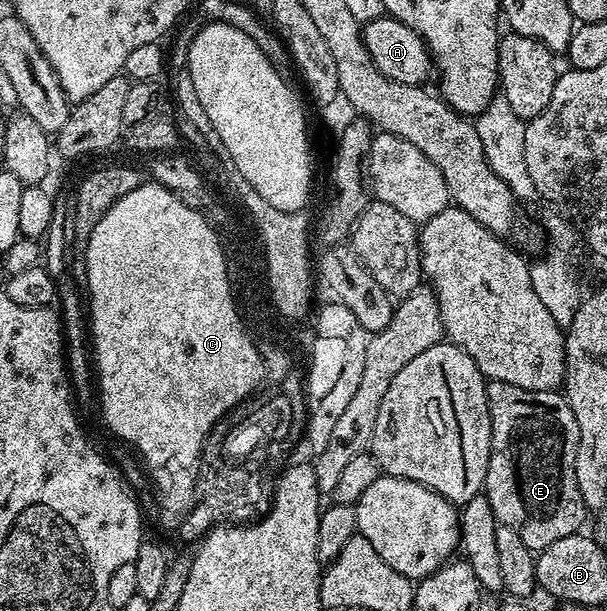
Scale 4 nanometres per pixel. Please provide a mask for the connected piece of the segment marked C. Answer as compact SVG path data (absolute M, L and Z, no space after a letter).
M147 180L139 188L127 192L127 196L119 199L103 215L99 224L95 224L85 253L89 293L87 322L91 327L91 354L95 359L95 378L99 383L101 414L121 442L131 438L137 446L144 449L144 454L150 454L157 462L191 457L195 453L195 444L200 443L209 422L215 422L217 414L221 412L232 411L236 402L243 401L256 386L262 385L264 376L263 364L257 365L257 353L253 351L253 346L249 346L249 338L245 338L243 334L241 342L241 326L233 326L233 308L225 310L225 282L217 282L217 241L209 238L209 230L204 230L208 224L210 219L202 211L191 209L158 182Z

